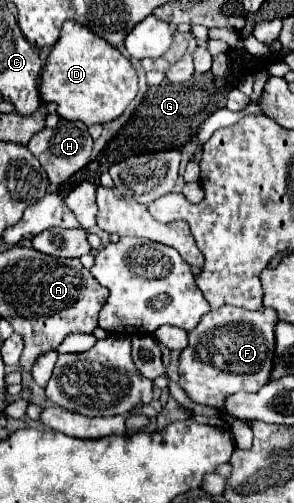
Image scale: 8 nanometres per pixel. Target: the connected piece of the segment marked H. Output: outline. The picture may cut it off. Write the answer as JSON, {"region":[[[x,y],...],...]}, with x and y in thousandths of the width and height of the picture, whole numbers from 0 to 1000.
{"region":[[[204,239],[190,254],[150,254],[109,270],[95,282],[95,298],[136,318],[143,334],[163,346],[163,358],[184,370],[218,366],[238,350],[252,350],[272,334],[286,334],[306,318],[313,302],[313,270],[299,266],[299,254],[279,243],[238,243],[238,239]]]}

